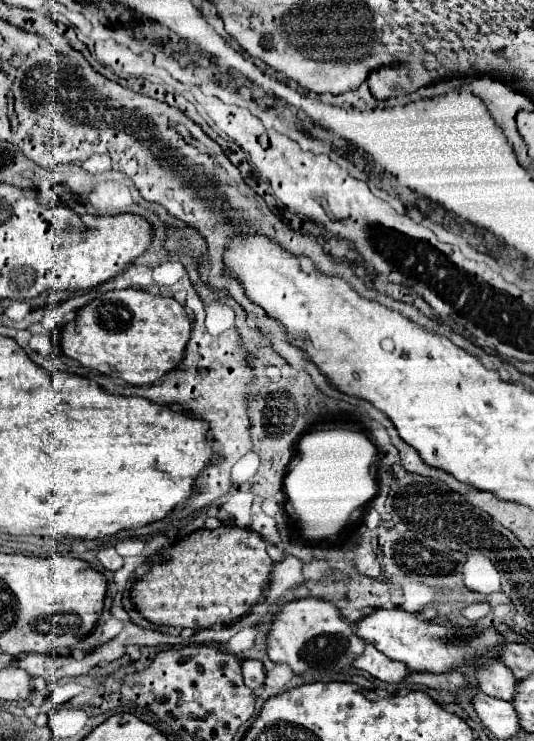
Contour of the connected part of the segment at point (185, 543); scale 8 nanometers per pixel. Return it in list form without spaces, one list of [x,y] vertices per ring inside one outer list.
[[[228,523],[216,529],[204,527],[180,541],[174,541],[164,551],[164,557],[164,561],[152,561],[150,571],[134,583],[130,591],[132,603],[136,611],[140,611],[140,615],[154,625],[178,625],[192,631],[200,631],[202,627],[210,625],[230,625],[244,617],[252,609],[252,605],[260,601],[264,583],[270,579],[270,571],[274,565],[274,561],[266,553],[266,543],[262,541],[262,537],[258,537],[258,533]]]

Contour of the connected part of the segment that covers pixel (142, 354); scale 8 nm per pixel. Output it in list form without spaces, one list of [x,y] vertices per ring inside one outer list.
[[[122,289],[108,291],[78,309],[76,317],[60,329],[56,339],[62,353],[82,367],[124,379],[130,385],[148,385],[162,379],[182,361],[190,333],[192,323],[174,297]]]

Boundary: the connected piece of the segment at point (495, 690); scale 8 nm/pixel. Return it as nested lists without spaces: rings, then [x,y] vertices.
[[[492,661],[492,663],[482,663],[476,667],[474,683],[486,695],[510,701],[510,697],[514,697],[516,677],[512,677],[510,669],[506,669],[500,661]]]

